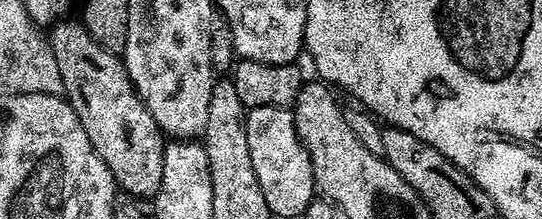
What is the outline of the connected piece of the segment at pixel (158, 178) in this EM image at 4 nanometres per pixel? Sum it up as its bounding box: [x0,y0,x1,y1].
[49,20,165,200]

